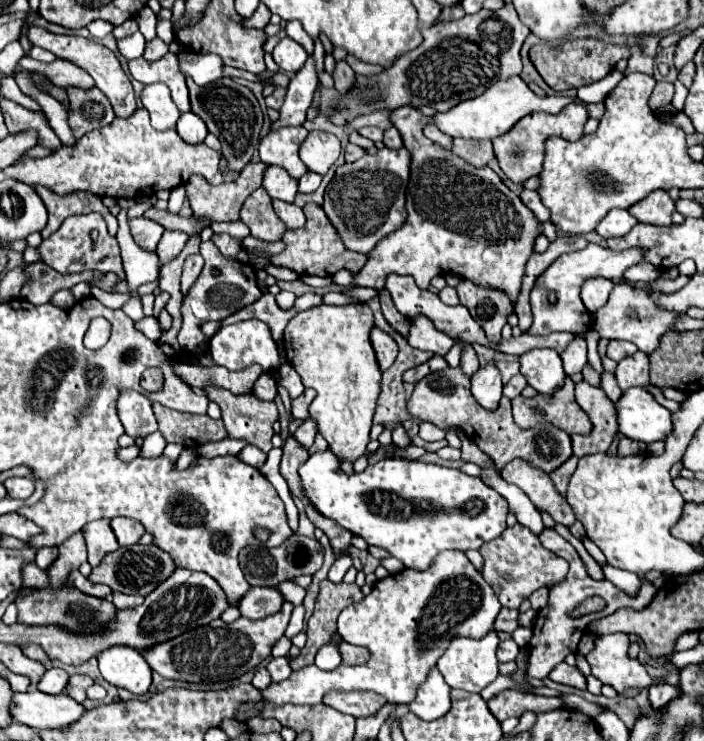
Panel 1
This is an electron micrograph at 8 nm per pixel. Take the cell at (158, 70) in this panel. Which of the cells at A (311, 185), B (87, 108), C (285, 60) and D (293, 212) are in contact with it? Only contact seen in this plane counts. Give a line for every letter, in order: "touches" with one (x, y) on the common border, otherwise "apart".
A: apart
B: apart
C: apart
D: apart

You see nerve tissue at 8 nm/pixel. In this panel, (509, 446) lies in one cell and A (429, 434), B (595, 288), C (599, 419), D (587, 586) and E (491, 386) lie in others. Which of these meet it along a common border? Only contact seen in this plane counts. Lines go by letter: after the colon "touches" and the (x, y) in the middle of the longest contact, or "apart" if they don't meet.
A: touches (433, 424)
B: apart
C: touches (571, 445)
D: apart
E: touches (479, 402)

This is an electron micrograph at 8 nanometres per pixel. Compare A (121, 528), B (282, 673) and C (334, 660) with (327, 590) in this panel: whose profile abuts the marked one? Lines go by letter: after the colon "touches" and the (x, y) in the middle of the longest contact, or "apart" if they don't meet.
A: apart
B: touches (289, 664)
C: touches (322, 646)

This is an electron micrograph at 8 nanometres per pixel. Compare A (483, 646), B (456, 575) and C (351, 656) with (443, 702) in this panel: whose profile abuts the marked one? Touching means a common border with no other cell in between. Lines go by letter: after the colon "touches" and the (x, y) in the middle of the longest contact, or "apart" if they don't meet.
A: touches (443, 677)
B: touches (419, 687)
C: apart

